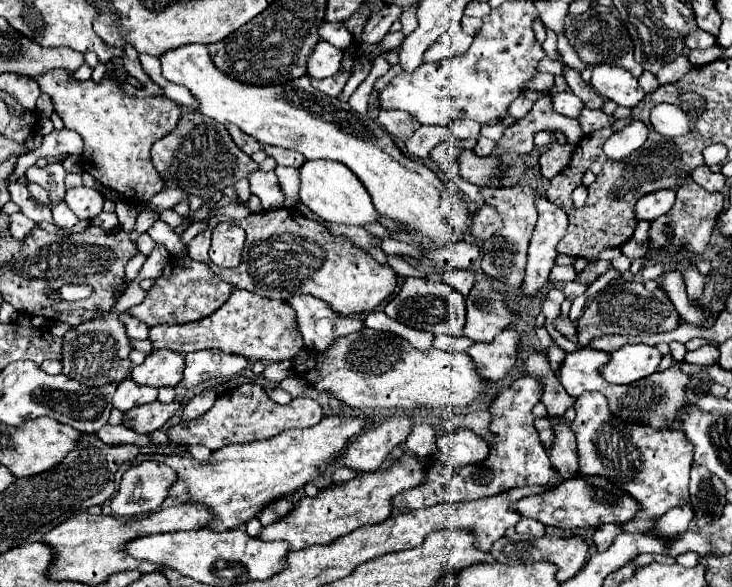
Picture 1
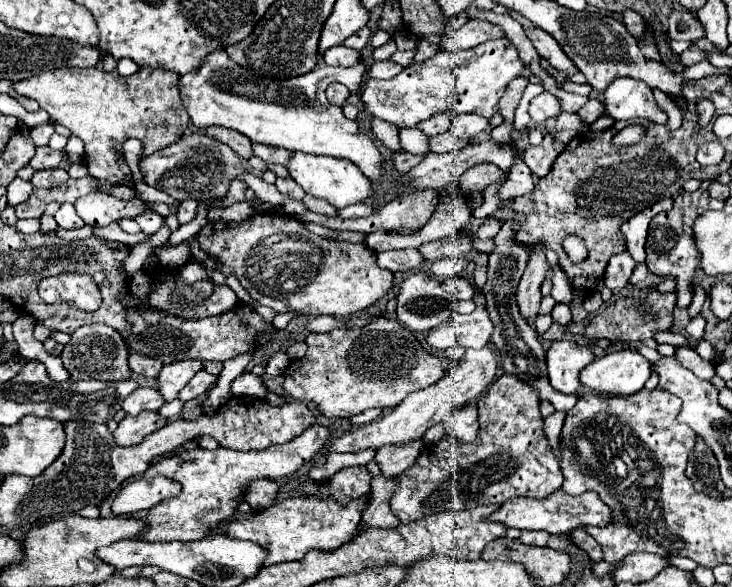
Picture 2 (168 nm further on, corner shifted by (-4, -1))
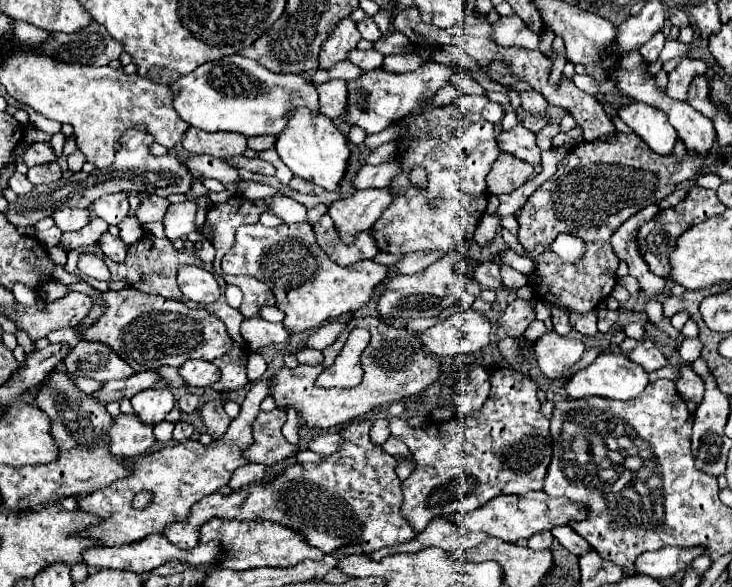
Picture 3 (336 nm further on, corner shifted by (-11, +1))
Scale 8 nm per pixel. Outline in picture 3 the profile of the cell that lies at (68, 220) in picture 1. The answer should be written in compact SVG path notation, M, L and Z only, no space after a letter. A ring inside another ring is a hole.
M70 208L70 210L56 210L56 214L52 214L54 224L62 230L62 232L72 232L72 230L80 230L90 222L90 212L82 210L82 208Z

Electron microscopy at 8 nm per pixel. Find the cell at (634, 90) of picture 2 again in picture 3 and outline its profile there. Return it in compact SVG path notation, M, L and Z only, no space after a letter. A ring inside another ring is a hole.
M634 102L630 106L622 106L618 116L638 134L656 154L672 156L674 144L678 140L676 130L668 124L666 114L656 108L650 108L642 102Z

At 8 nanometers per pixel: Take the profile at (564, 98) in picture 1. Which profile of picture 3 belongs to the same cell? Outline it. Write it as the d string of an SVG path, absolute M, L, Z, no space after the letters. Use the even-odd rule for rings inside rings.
M536 90L520 92L520 100L522 100L522 108L532 114L542 114L548 106L548 102L542 98L542 94L536 94Z

